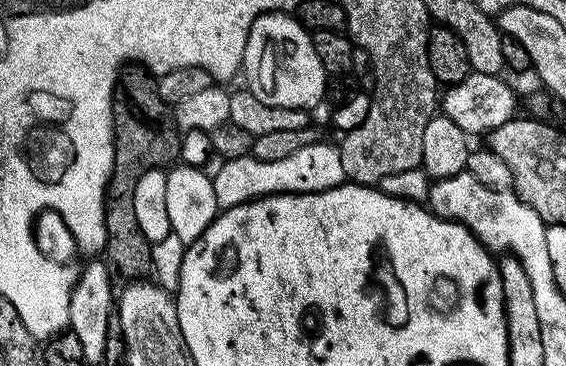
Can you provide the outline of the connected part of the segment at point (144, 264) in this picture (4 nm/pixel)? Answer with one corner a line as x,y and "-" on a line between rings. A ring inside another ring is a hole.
128,67
116,82
116,95
112,98
112,116
116,146
114,147
114,167
108,180
108,190
104,192
104,214
106,215
106,235
108,241
103,252
108,253
106,261
124,279
140,279
153,272
152,245
142,235
138,218
134,215
134,187
138,179
151,169
171,166
180,156
181,132
176,127
173,110
160,98
156,81
146,75
140,67

